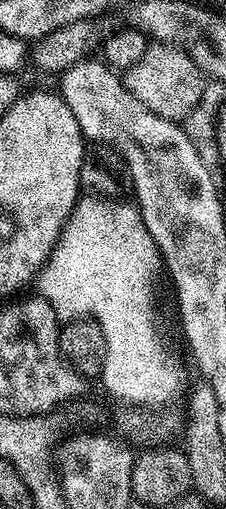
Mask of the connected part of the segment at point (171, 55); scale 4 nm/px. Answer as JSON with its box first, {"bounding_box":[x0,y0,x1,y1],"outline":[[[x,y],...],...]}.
{"bounding_box":[122,42,206,122],"outline":[[[159,42],[149,43],[148,49],[134,66],[123,69],[122,79],[126,90],[146,106],[146,110],[154,110],[158,118],[166,118],[184,122],[187,115],[202,98],[206,77],[199,66],[182,49],[173,44]]]}

